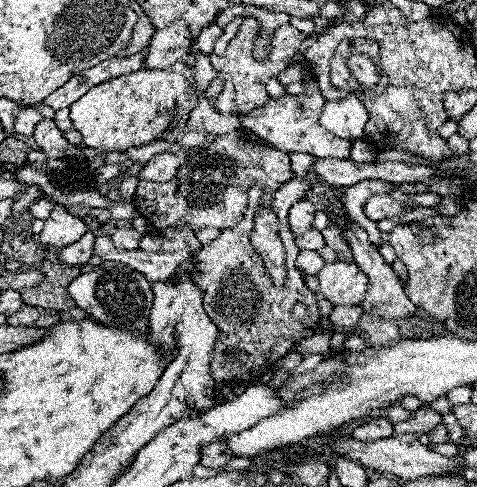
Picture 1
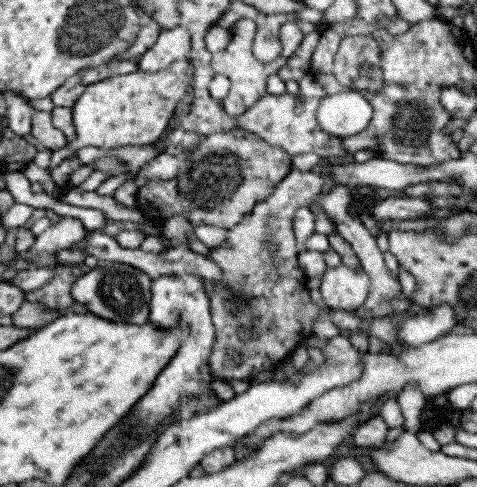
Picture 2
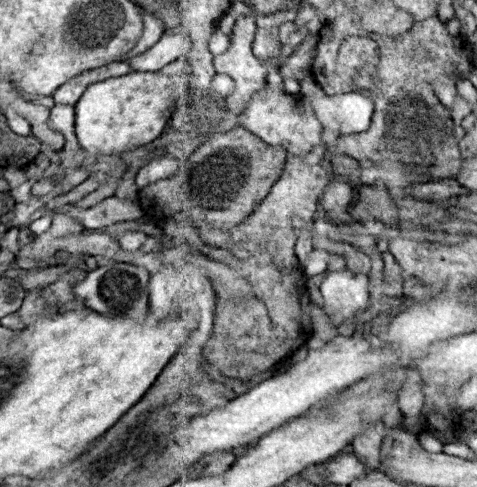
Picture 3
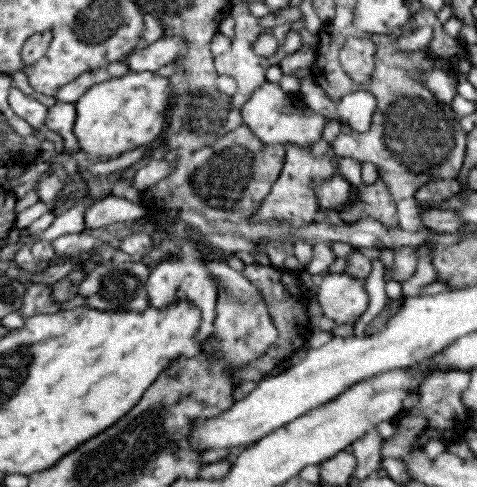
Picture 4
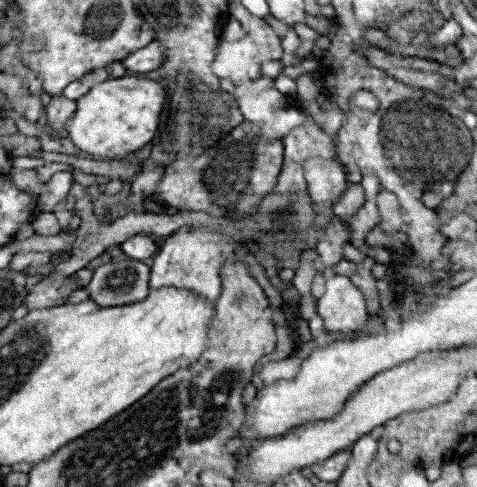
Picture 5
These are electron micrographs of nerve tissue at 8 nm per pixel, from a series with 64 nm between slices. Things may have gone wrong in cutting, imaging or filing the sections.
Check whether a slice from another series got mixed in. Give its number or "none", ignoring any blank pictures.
none

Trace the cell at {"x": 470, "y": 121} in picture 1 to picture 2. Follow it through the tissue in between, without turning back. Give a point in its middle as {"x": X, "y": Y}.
{"x": 476, "y": 125}

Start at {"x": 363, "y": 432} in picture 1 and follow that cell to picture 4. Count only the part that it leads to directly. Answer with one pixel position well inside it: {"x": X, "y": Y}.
{"x": 367, "y": 450}

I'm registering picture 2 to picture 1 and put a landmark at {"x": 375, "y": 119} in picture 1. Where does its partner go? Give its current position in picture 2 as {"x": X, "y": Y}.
{"x": 375, "y": 119}

